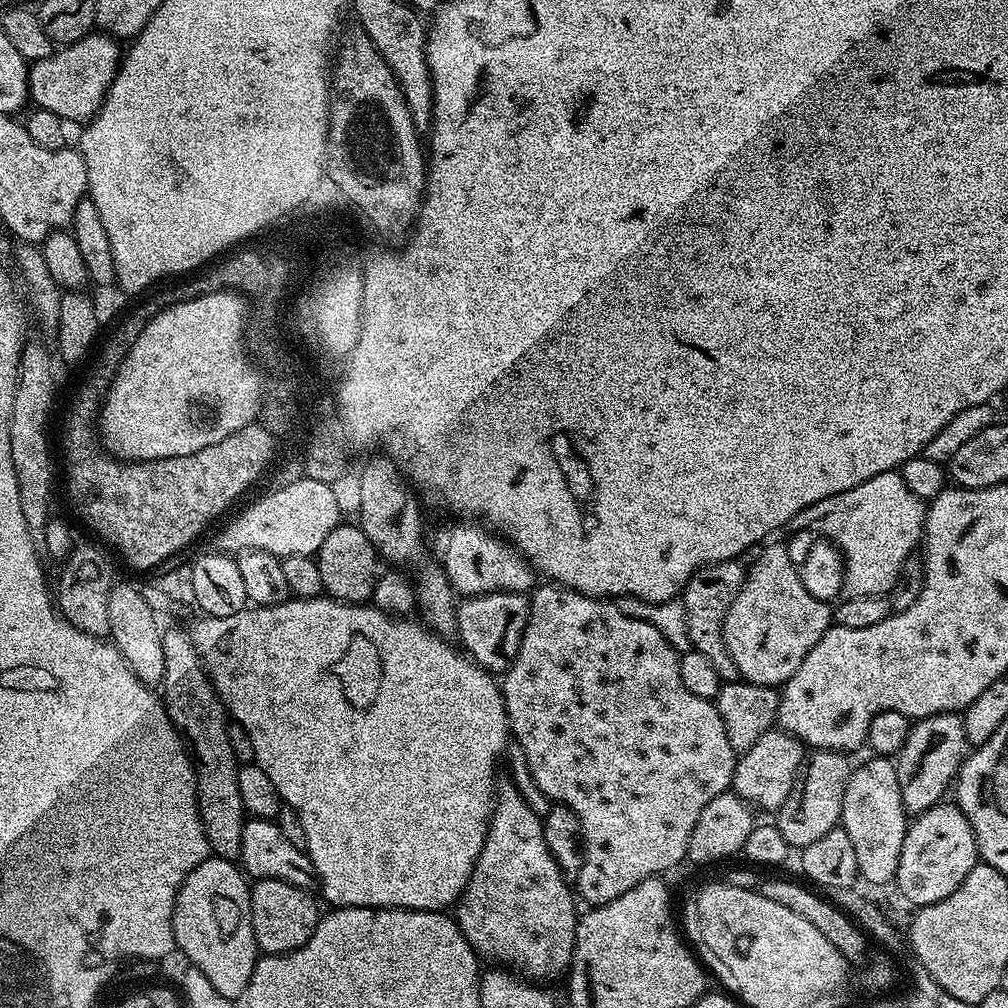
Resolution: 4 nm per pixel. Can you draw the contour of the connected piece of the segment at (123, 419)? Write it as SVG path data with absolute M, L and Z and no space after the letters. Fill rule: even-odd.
M235 291L206 293L201 296L184 298L181 304L172 304L168 309L160 310L128 350L128 356L121 363L116 372L98 411L98 437L99 442L108 455L119 461L161 460L162 458L178 458L186 454L194 454L198 450L206 450L206 446L214 446L214 442L222 442L235 432L242 432L244 427L253 423L252 403L257 397L248 393L252 384L250 372L244 368L244 355L242 355L242 306L245 301Z

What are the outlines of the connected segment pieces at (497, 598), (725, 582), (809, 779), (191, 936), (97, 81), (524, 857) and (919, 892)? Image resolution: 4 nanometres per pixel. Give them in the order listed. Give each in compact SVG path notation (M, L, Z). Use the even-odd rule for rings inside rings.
M491 592L459 601L455 630L455 635L460 636L459 647L485 672L503 674L512 665L520 649L524 623L528 621L528 601L529 597L523 592Z
M739 559L719 560L716 564L708 564L699 568L688 580L682 593L682 603L686 614L686 630L690 630L692 648L702 654L718 670L721 681L731 682L741 679L738 666L734 666L734 658L730 658L730 650L726 650L724 641L724 619L730 610L730 602L738 598L738 590L742 590L742 582L746 571Z
M812 750L805 755L786 802L782 802L774 816L775 826L782 830L782 838L786 838L789 849L810 846L810 842L818 842L818 838L830 834L830 830L840 824L842 794L846 794L846 782L853 769L848 760L849 757L842 752Z
M215 854L209 855L180 884L174 902L172 915L172 933L176 939L176 947L188 959L187 963L196 968L206 978L210 978L218 994L235 1001L236 996L243 997L248 990L248 983L258 959L256 935L252 929L252 893L245 873L233 861L224 860Z
M89 34L78 42L57 47L51 55L42 60L35 61L28 70L28 94L31 103L36 108L50 110L50 114L58 114L58 118L65 122L87 125L89 120L96 119L96 112L102 106L104 95L112 85L112 79L120 68L122 48L117 41L107 34Z
M511 779L502 780L472 877L454 905L454 919L477 957L496 960L492 962L529 981L548 982L544 980L556 980L572 967L577 901L546 846L538 812L536 816Z
M941 802L919 813L909 823L894 884L900 887L901 894L912 906L942 902L942 898L958 890L966 874L970 874L977 862L976 835L972 832L970 822L955 803Z

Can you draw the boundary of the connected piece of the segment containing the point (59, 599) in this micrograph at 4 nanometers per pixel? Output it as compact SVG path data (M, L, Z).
M73 547L63 561L60 589L55 589L54 600L60 615L75 628L91 636L104 638L110 633L110 590L114 577L112 564L108 561L109 553L103 547L100 548Z

